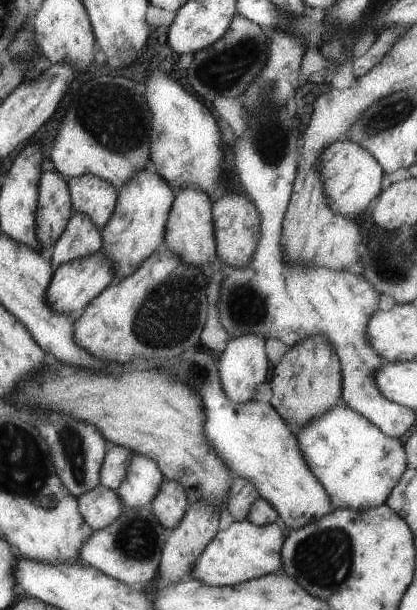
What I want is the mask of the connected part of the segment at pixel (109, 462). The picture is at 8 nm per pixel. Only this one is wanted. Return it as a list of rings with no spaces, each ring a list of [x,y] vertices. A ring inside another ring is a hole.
[[[121,446],[109,449],[100,469],[100,483],[110,490],[118,490],[128,473],[133,451]]]

